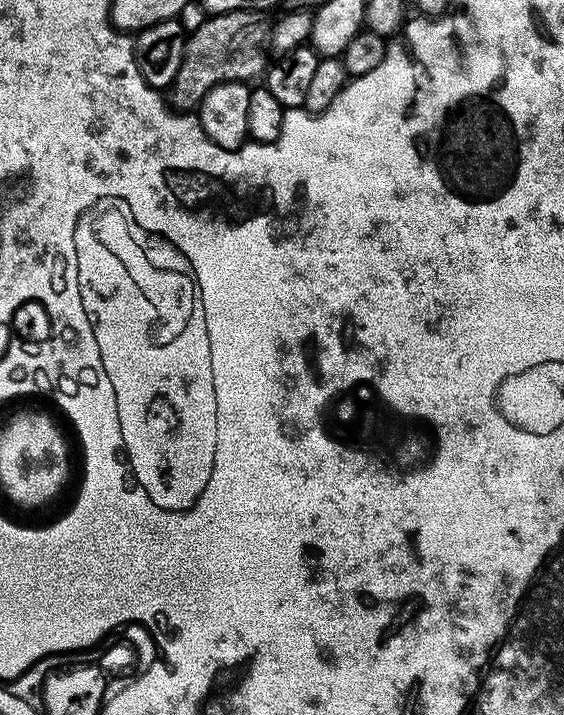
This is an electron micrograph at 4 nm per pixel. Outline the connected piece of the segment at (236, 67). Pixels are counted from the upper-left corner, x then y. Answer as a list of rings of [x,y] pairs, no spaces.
[[[249,8],[234,10],[217,16],[209,15],[197,29],[189,31],[184,41],[182,66],[170,89],[170,103],[176,110],[192,110],[200,105],[202,98],[214,86],[226,82],[252,82],[255,76],[263,77],[270,63],[270,37],[273,25],[268,22],[264,12],[252,12]]]

